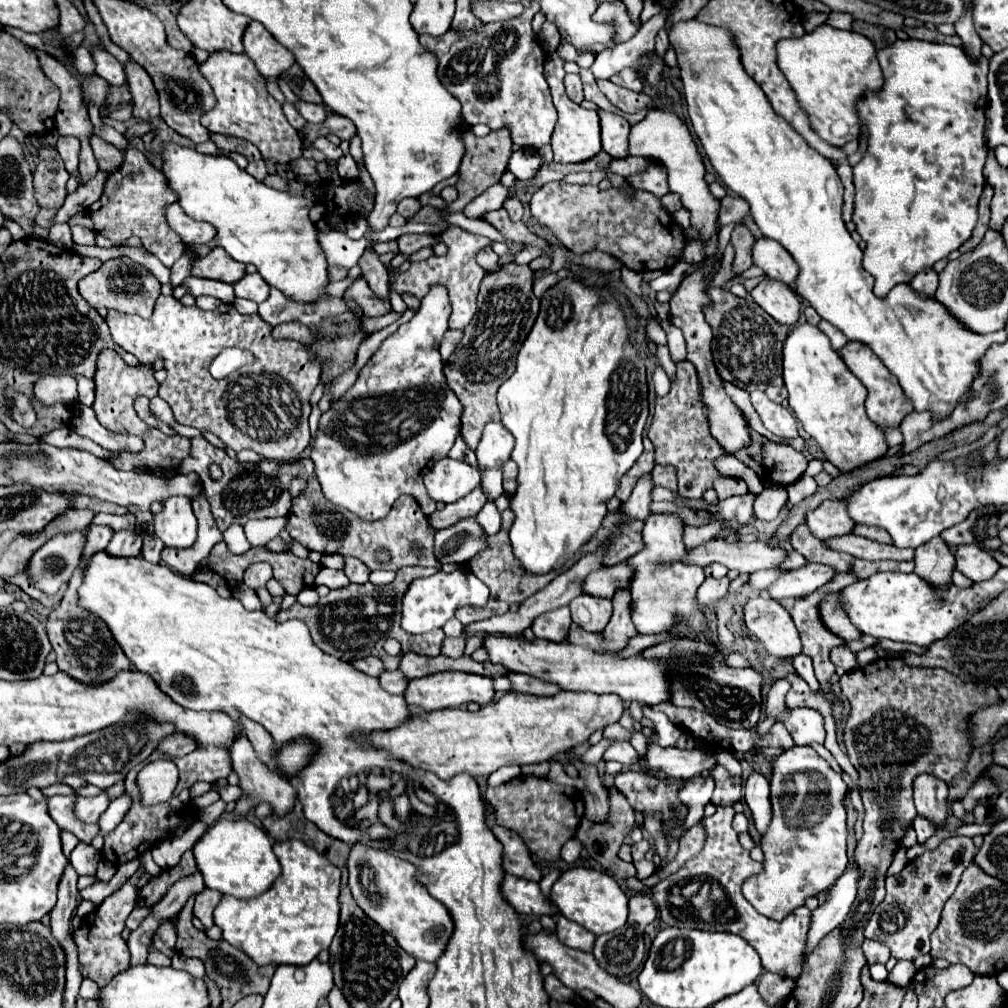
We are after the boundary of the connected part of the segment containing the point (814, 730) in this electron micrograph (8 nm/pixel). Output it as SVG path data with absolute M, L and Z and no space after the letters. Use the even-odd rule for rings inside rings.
M787 708L781 714L777 714L775 718L763 718L759 722L757 730L763 735L777 722L781 722L789 730L789 734L797 746L805 746L811 742L823 744L823 740L825 740L823 718L819 712L815 712L811 708L795 708L795 710Z

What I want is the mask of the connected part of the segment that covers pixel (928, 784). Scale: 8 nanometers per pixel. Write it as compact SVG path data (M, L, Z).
M919 776L919 780L915 780L915 806L917 806L917 814L927 818L929 822L934 822L939 828L948 816L949 800L947 800L947 784L943 780L937 780L935 776Z

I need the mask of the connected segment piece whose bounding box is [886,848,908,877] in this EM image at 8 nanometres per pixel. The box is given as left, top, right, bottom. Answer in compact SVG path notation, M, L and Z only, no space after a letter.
M901 848L896 852L894 860L886 872L886 877L898 874L908 864L906 852L906 848Z

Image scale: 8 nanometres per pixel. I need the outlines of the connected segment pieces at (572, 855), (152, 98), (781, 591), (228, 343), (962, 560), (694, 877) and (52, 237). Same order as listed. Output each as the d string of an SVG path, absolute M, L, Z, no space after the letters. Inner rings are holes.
M571 838L571 840L563 846L563 850L561 850L561 858L563 858L567 864L573 864L573 862L579 858L581 846L583 846L583 844L579 844L579 840L573 840L573 838Z
M135 60L125 64L125 72L129 78L129 90L133 96L133 116L141 120L159 116L159 98L149 74Z
M805 564L801 568L783 572L767 590L773 600L783 598L799 598L809 596L823 584L827 584L835 576L833 568L827 568L825 564Z
M159 296L155 304L155 312L149 320L143 320L139 316L131 314L119 314L111 310L107 314L107 324L111 330L111 338L117 346L121 346L125 352L137 356L141 364L153 364L157 358L163 358L167 378L165 384L159 386L159 396L171 406L173 418L179 424L193 426L201 432L211 430L215 432L229 448L235 452L249 448L257 452L261 458L267 460L297 460L299 454L309 446L311 432L309 432L309 414L311 404L309 398L319 384L321 376L321 360L301 342L295 340L275 340L271 336L271 326L259 318L259 314L243 316L233 306L227 312L213 310L205 312L197 306L183 306L173 296ZM223 348L245 348L255 356L255 362L249 366L243 366L241 370L241 404L229 404L229 390L235 384L233 378L215 380L209 374L211 360L223 350Z
M975 544L959 546L955 558L957 558L957 570L961 570L971 582L989 580L1001 568L1001 564L997 560L993 560L993 556L989 552L981 550Z
M731 806L717 808L713 816L703 818L706 841L699 856L687 860L681 870L665 878L663 882L651 888L651 894L657 902L659 916L667 926L679 928L697 928L705 932L731 932L747 940L761 958L765 970L775 972L783 978L797 980L805 968L805 950L807 950L807 932L811 924L811 910L797 908L793 916L787 916L783 922L761 916L741 894L743 880L761 872L761 862L751 860L749 852L739 844L739 836L731 826L735 810Z
M53 224L49 228L49 238L47 240L58 248L71 249L72 233L69 224Z

